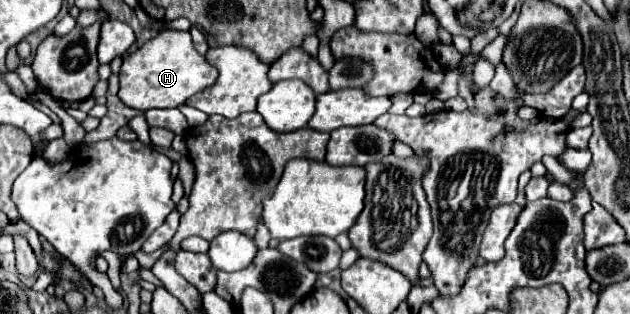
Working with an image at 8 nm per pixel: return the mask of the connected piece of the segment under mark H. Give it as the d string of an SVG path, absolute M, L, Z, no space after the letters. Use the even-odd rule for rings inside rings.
M165 30L155 38L145 42L137 52L125 56L119 80L119 98L131 108L149 110L149 108L177 108L185 104L193 94L215 84L219 72L193 48L189 32Z

